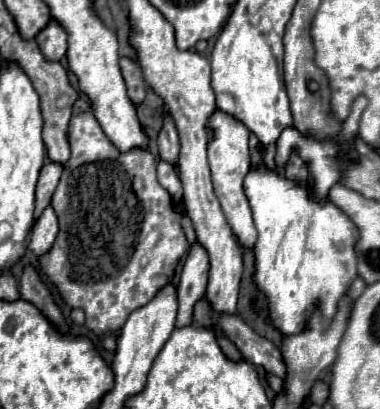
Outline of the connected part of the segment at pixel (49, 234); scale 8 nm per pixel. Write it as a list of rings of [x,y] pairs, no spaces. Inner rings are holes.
[[[49,205],[41,217],[35,221],[33,225],[33,233],[31,233],[31,241],[29,241],[29,249],[35,253],[35,255],[41,255],[41,253],[47,253],[57,237],[57,215],[53,211],[53,207]]]

